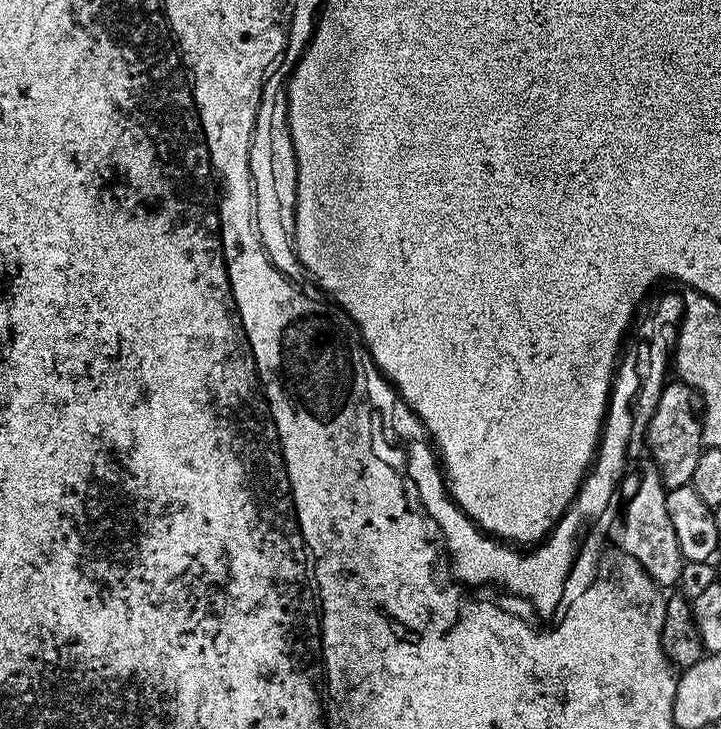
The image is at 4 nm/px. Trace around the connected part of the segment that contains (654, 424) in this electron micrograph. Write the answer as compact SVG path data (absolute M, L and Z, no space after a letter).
M668 382L658 398L656 412L650 418L646 443L652 447L650 459L656 464L665 489L687 488L694 478L694 465L698 462L704 443L701 420L702 401L695 390L683 382Z

